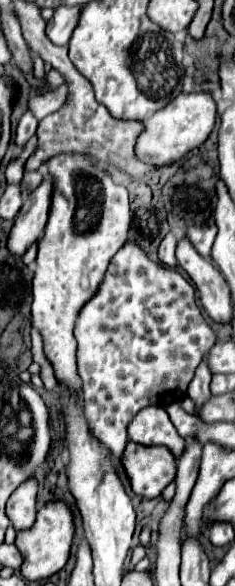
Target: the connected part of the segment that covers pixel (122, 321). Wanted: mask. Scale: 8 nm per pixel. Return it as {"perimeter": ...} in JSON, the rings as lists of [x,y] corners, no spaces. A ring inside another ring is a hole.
{"perimeter":[[[133,241],[117,251],[97,295],[81,309],[75,339],[79,343],[77,365],[83,379],[83,413],[87,427],[89,433],[111,451],[111,459],[121,457],[129,441],[127,425],[141,409],[151,405],[167,407],[185,397],[197,365],[217,341],[195,303],[195,289],[175,269],[163,269],[159,263],[153,263]]]}

